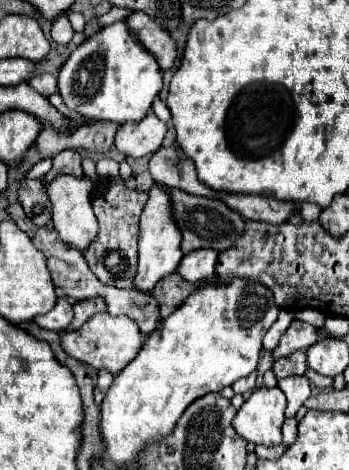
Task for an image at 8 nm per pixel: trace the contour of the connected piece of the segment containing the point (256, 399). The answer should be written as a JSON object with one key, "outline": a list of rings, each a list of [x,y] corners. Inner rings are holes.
{"outline":[[[258,387],[238,409],[232,425],[246,441],[262,443],[266,447],[282,443],[286,395],[282,389]]]}

